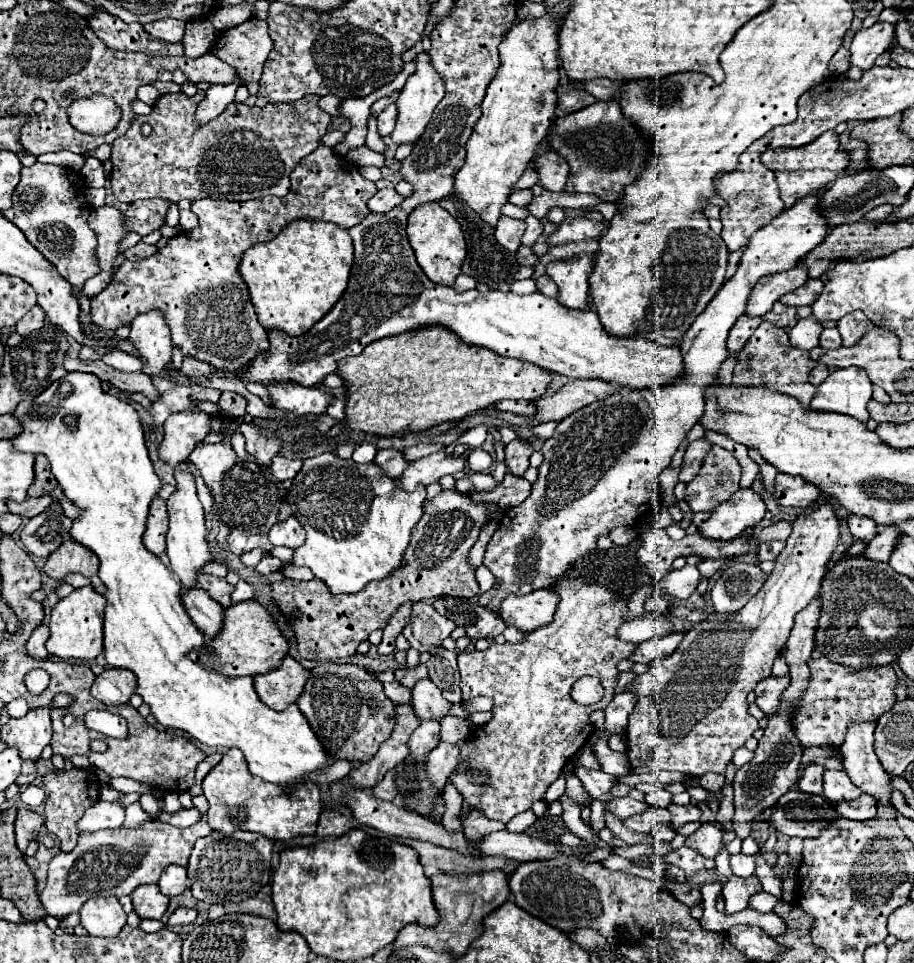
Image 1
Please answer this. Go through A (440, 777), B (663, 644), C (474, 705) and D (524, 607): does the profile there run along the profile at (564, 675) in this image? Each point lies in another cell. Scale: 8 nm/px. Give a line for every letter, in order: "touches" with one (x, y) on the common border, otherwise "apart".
A: touches (459, 753)
B: touches (632, 651)
C: touches (482, 695)
D: touches (553, 615)

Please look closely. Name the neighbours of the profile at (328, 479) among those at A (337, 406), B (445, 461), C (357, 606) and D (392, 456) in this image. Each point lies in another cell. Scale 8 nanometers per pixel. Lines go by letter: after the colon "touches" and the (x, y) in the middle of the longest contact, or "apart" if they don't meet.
A: apart
B: touches (407, 490)
C: touches (386, 576)
D: touches (382, 470)

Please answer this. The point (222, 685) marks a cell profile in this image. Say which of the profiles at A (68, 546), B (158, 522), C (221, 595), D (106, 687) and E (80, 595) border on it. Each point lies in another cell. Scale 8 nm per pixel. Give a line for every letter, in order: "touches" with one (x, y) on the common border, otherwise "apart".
A: touches (98, 559)
B: touches (146, 528)
C: apart
D: touches (130, 671)
E: touches (102, 622)

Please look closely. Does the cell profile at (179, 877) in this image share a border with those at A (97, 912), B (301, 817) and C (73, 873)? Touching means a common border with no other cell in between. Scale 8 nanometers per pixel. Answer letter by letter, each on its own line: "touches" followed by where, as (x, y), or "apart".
A: apart
B: apart
C: touches (165, 867)

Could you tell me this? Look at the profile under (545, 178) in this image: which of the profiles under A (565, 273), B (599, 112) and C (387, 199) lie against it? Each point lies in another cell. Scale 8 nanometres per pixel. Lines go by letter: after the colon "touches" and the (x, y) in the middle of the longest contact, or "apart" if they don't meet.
A: apart
B: touches (566, 163)
C: apart

